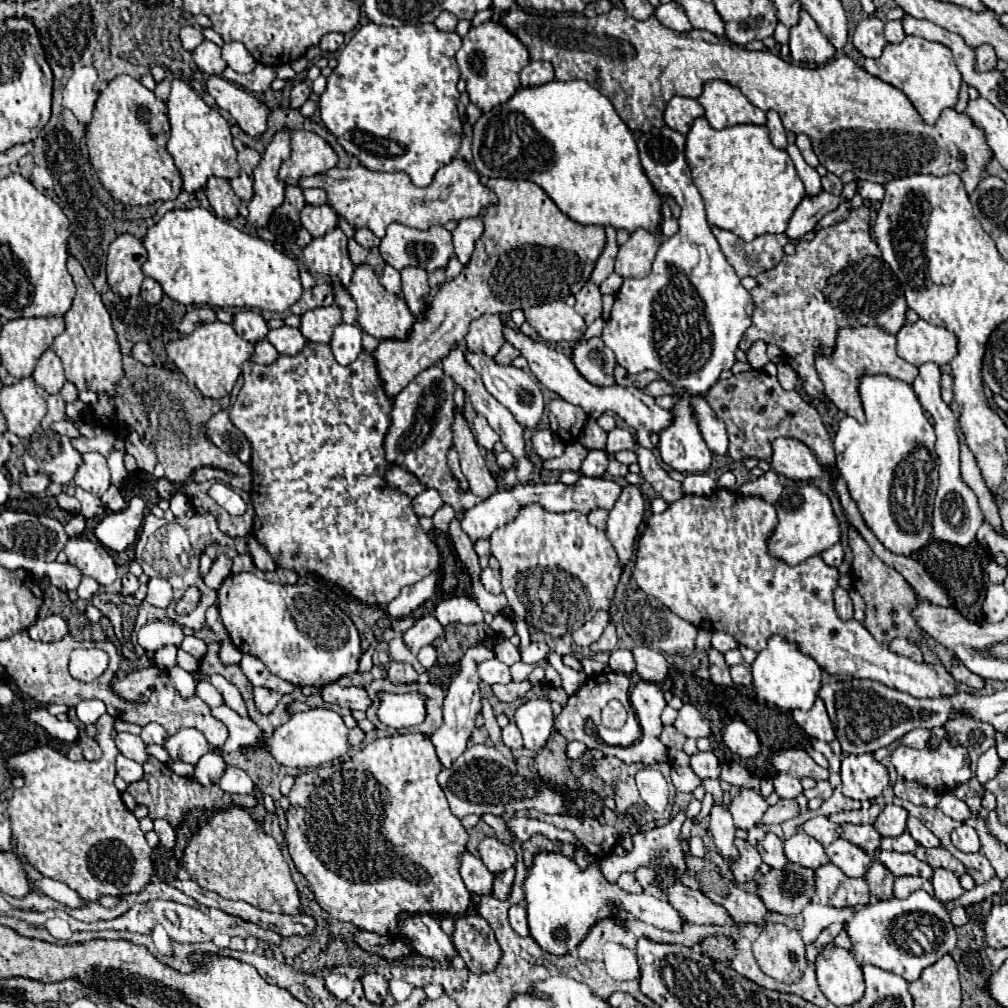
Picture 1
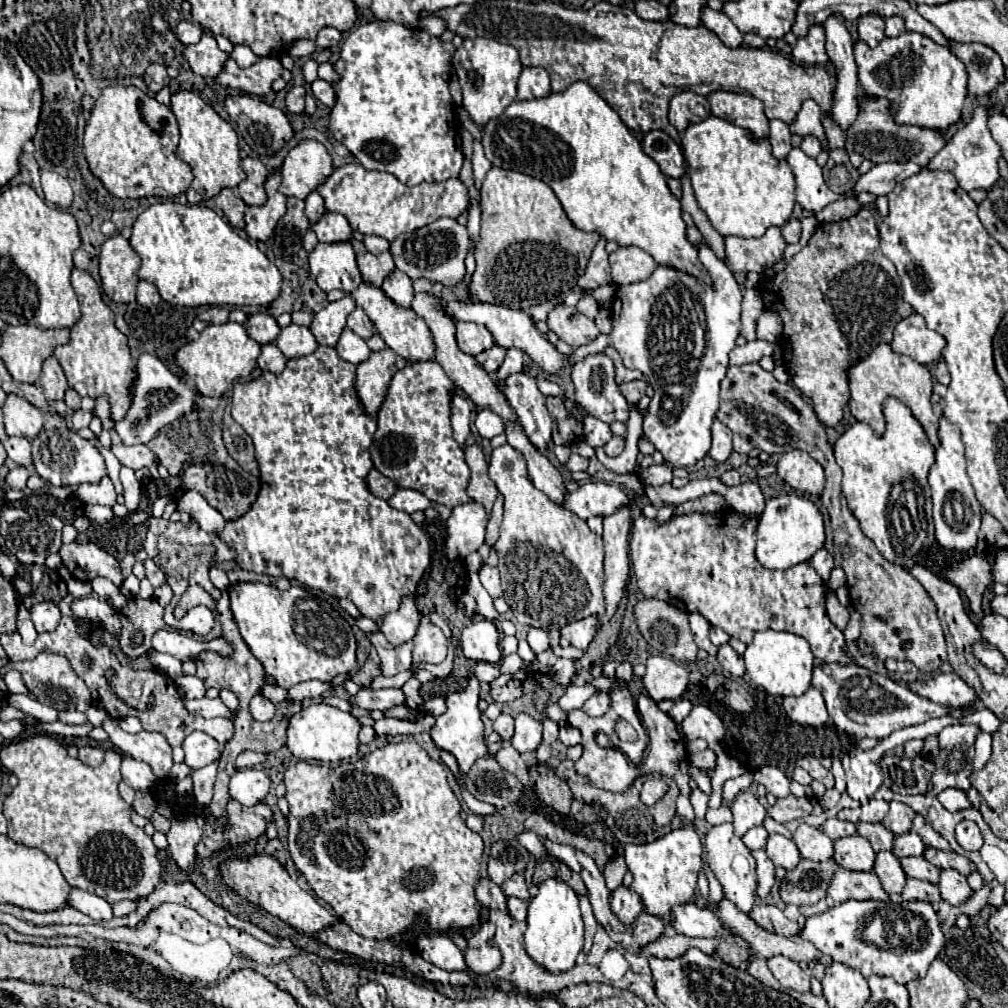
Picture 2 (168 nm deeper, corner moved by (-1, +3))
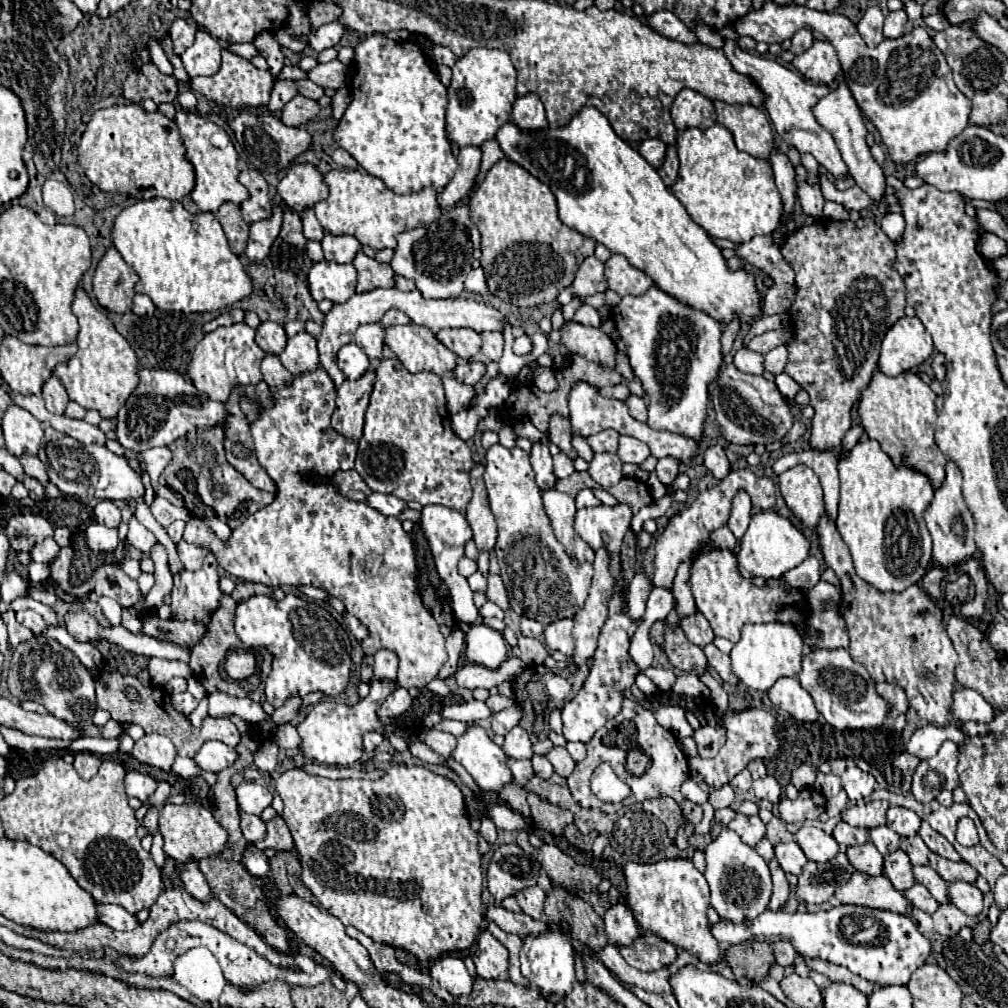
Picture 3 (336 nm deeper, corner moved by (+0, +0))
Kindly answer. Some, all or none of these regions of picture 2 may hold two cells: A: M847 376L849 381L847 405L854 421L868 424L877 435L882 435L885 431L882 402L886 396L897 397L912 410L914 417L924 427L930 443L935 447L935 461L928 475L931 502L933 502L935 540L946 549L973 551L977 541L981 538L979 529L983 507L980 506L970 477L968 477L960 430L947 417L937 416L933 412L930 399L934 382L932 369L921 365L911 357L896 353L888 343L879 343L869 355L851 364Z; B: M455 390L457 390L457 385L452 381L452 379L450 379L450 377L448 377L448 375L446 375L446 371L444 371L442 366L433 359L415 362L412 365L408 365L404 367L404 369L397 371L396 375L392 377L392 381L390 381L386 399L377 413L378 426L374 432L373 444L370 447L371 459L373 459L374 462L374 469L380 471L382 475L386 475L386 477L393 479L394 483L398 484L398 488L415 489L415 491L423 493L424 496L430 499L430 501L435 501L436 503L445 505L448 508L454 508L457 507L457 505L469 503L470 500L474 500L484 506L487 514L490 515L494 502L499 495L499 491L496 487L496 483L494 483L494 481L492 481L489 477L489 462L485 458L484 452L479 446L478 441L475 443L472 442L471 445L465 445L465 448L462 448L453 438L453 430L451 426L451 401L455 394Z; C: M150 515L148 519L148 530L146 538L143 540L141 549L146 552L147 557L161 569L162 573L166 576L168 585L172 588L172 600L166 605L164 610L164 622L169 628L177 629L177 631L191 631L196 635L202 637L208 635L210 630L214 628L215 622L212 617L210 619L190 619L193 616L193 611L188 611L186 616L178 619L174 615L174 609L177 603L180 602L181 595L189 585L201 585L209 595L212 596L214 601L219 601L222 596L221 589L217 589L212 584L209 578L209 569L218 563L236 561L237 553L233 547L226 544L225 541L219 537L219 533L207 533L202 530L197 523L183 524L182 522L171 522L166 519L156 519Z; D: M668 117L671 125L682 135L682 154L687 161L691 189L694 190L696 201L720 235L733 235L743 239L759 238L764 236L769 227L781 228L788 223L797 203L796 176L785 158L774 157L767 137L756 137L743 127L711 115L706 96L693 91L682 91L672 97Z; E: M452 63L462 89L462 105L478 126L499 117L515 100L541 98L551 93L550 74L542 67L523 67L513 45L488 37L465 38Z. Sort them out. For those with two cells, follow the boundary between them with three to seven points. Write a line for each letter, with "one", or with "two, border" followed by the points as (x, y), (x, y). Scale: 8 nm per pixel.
A: two, border (940, 416), (937, 429), (938, 443), (935, 448)
B: two, border (463, 448), (465, 463), (470, 473), (466, 491), (471, 499)
C: one
D: two, border (710, 113), (697, 122), (692, 122), (682, 134)
E: two, border (523, 67), (517, 78), (517, 99)

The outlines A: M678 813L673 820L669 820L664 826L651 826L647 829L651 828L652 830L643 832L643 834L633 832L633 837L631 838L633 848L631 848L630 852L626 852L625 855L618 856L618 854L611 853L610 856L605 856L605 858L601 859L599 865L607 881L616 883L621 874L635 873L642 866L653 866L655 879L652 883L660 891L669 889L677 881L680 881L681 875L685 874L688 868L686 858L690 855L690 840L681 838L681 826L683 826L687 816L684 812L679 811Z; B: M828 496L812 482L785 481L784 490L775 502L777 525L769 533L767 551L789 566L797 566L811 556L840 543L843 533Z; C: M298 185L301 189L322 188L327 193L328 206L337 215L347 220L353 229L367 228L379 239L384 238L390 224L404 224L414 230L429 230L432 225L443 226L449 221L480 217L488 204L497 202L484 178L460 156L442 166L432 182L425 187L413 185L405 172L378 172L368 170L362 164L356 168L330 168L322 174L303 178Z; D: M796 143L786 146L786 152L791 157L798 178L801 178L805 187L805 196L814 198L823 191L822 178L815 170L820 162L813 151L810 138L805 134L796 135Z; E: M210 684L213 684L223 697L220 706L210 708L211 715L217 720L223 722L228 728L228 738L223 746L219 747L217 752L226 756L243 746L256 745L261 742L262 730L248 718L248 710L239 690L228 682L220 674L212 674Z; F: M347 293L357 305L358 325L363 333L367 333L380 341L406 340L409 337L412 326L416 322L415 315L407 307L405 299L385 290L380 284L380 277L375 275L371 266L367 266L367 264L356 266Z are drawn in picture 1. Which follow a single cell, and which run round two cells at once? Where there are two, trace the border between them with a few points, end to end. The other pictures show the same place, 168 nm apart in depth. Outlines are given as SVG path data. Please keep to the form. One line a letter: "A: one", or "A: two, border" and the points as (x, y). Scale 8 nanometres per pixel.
A: one
B: one
C: one
D: two, border (796, 143), (795, 145), (802, 157), (815, 168)
E: two, border (225, 705), (228, 705), (240, 715), (247, 717)
F: one

